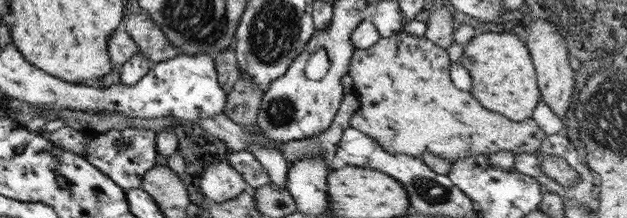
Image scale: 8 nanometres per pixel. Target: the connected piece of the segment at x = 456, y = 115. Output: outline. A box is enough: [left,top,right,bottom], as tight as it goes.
[346,31,577,186]

